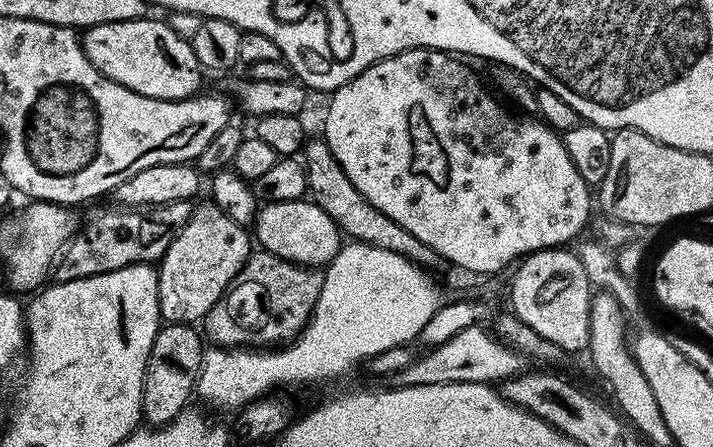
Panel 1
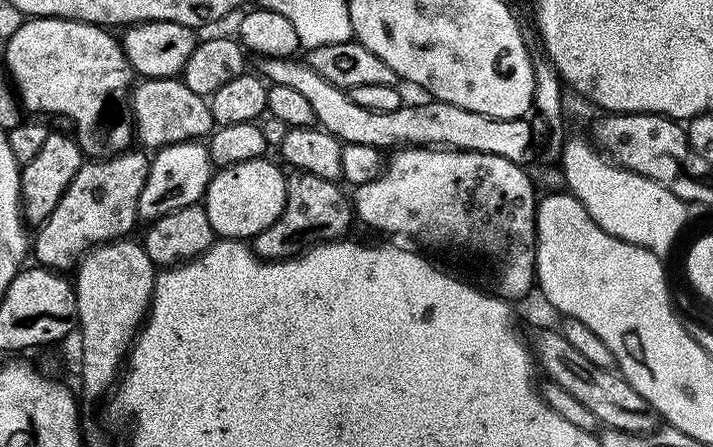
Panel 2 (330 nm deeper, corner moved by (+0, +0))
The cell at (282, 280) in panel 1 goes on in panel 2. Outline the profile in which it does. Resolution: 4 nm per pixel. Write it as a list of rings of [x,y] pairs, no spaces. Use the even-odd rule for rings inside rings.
[[[293,171],[287,177],[286,202],[282,214],[266,230],[262,230],[256,236],[252,237],[250,247],[261,260],[291,260],[293,256],[301,255],[309,246],[317,244],[330,244],[339,242],[349,235],[348,227],[354,224],[354,204],[348,196],[339,187],[341,186],[335,180],[327,180],[318,174],[309,172]]]

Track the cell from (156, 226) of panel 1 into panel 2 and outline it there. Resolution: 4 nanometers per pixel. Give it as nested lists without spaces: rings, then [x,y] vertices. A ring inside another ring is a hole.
[[[129,150],[120,153],[119,156],[107,158],[89,159],[74,174],[74,182],[58,198],[58,206],[54,206],[54,214],[46,218],[44,223],[35,229],[34,239],[31,241],[30,248],[34,253],[35,263],[42,268],[51,268],[52,271],[61,274],[68,274],[79,265],[80,257],[84,253],[97,248],[100,244],[109,244],[111,240],[123,240],[129,235],[128,232],[135,224],[138,224],[140,211],[138,210],[138,198],[142,198],[142,186],[146,186],[148,177],[149,157],[143,151]]]

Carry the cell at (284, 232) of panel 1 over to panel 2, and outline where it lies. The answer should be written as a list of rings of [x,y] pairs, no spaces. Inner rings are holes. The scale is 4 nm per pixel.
[[[271,159],[238,162],[229,168],[219,169],[208,182],[204,192],[202,207],[206,210],[206,218],[210,218],[210,226],[217,237],[225,240],[251,241],[262,230],[266,230],[282,214],[286,202],[286,172],[279,163],[271,164]]]

